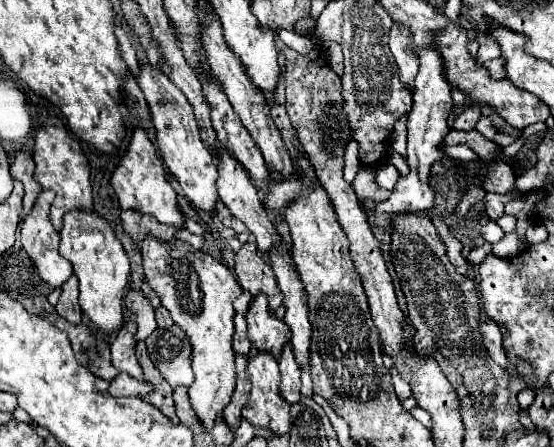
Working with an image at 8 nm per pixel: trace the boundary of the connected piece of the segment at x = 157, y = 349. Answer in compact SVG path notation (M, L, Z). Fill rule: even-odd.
M172 325L170 329L158 327L146 339L146 347L152 363L172 387L190 385L190 381L194 381L190 369L190 343L178 325Z

